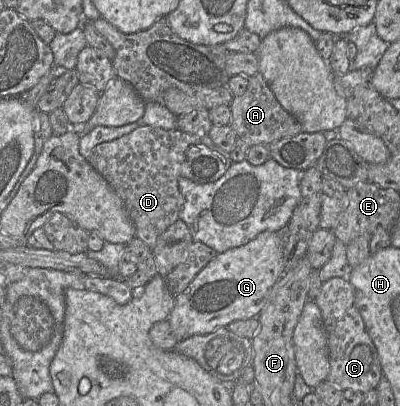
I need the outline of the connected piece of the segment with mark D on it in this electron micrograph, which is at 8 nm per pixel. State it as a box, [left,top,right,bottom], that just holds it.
[88,125,233,250]

